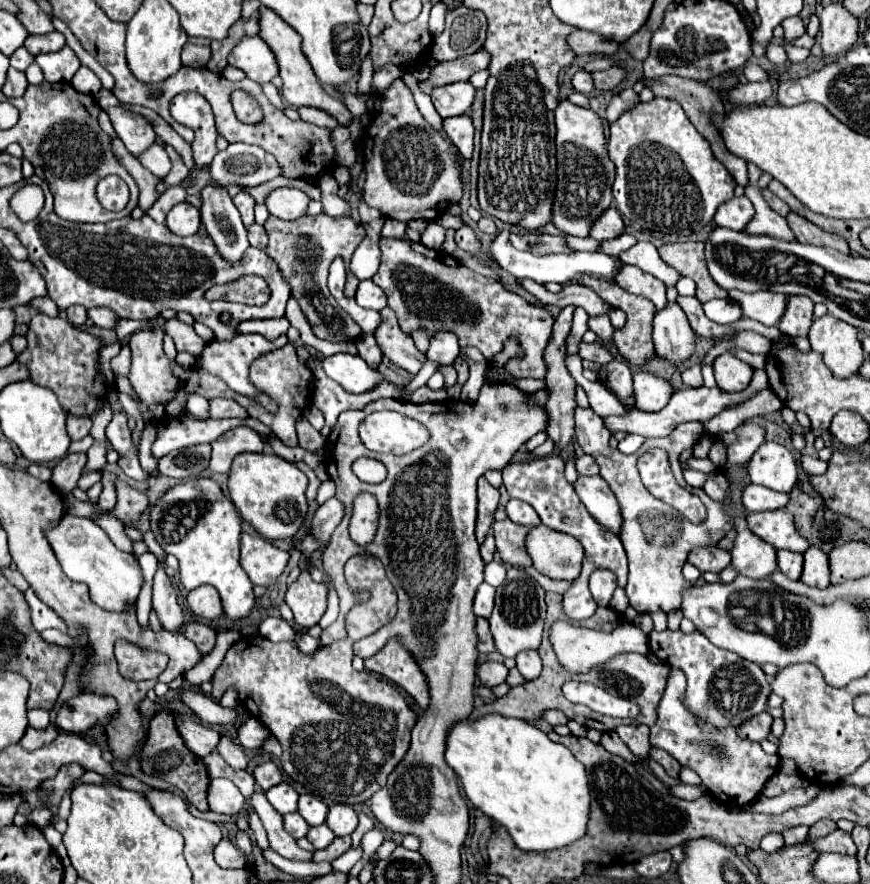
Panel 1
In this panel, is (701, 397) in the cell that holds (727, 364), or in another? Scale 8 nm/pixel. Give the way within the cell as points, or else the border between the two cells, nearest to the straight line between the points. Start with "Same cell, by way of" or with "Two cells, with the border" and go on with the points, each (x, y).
Two cells, with the border (717, 386), (721, 391), (725, 391), (725, 393), (741, 392), (752, 381), (754, 370)

